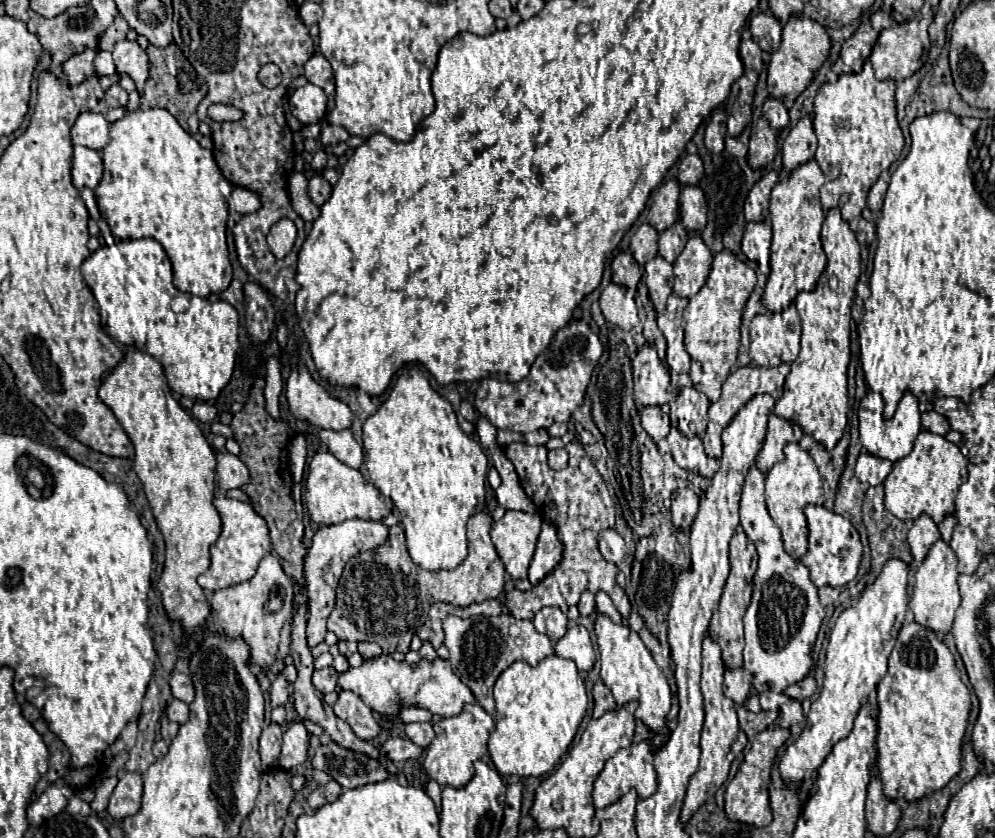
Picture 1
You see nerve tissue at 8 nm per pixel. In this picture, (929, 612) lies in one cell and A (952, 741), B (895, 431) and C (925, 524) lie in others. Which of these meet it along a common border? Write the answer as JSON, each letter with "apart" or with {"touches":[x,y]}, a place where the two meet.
{"A":{"touches":[928,629]},"B":"apart","C":{"touches":[927,552]}}

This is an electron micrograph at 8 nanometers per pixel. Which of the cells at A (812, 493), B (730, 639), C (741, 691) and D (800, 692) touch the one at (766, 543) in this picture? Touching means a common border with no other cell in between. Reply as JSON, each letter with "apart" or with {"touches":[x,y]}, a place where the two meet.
{"A":{"touches":[775,522]},"B":{"touches":[751,592]},"C":{"touches":[751,677]},"D":{"touches":[796,683]}}

